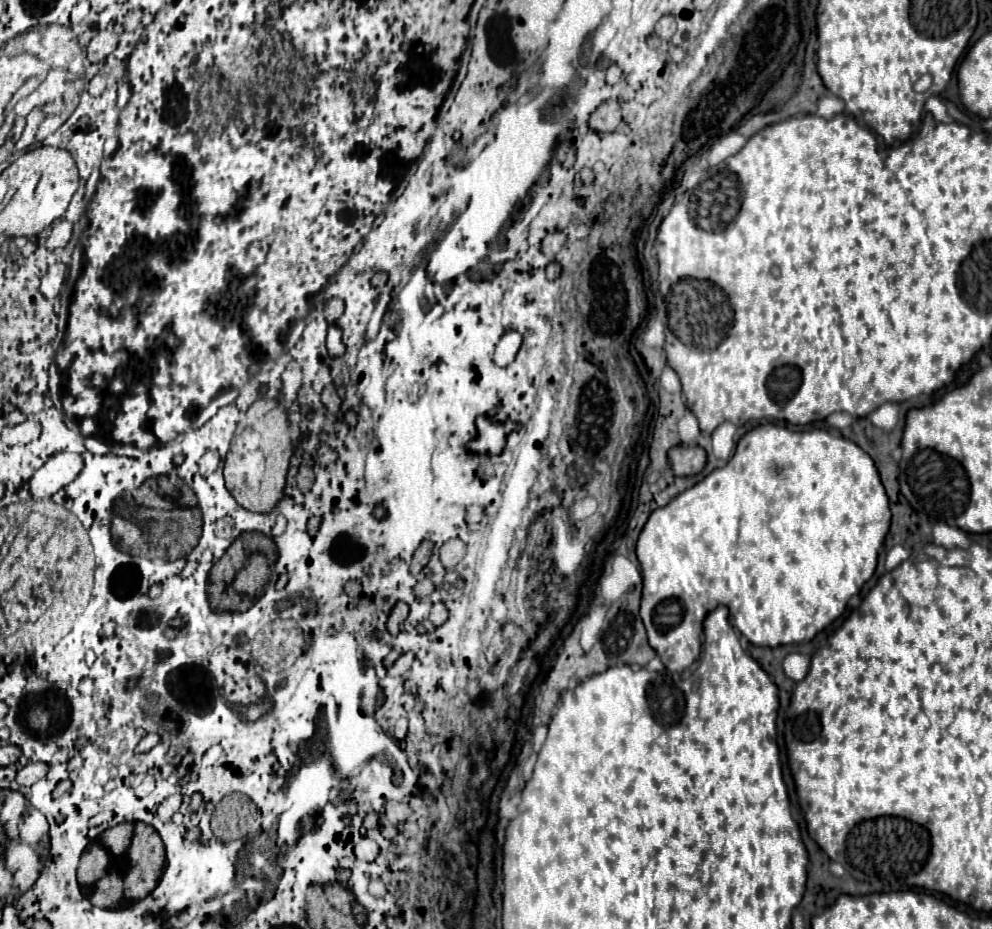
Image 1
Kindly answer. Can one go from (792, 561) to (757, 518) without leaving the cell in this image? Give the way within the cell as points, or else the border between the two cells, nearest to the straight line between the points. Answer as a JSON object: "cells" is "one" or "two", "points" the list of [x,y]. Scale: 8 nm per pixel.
{"cells":"one","points":[[788,559]]}

